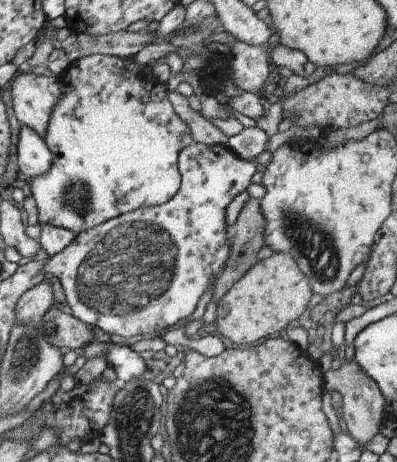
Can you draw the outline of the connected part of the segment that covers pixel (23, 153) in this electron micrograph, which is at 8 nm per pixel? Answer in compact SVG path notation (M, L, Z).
M22 125L18 134L17 159L21 173L27 175L27 179L45 173L53 161L53 156L45 143L45 140L34 132L30 127Z

